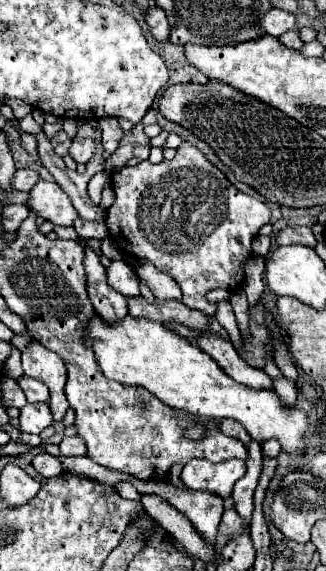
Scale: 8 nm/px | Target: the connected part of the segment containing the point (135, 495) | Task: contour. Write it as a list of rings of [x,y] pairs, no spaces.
[[[122,482],[116,486],[116,492],[122,496],[122,498],[130,498],[130,500],[140,500],[140,492],[130,484],[130,482]]]

